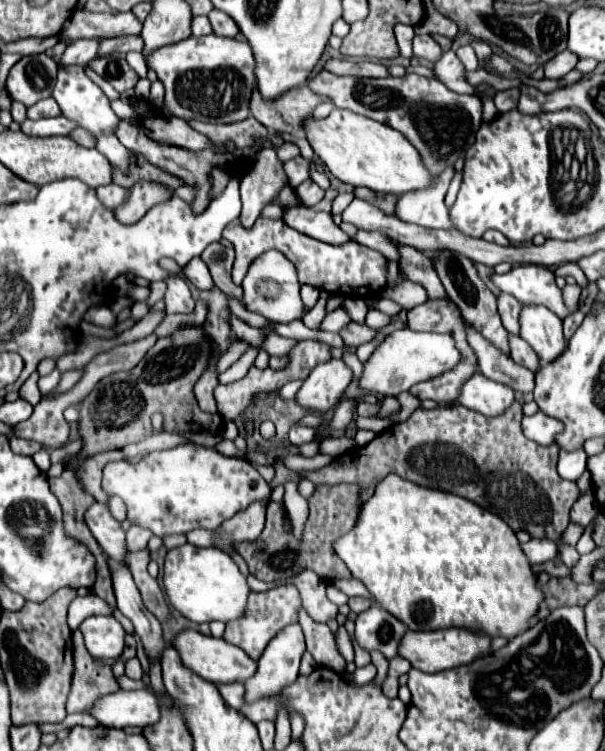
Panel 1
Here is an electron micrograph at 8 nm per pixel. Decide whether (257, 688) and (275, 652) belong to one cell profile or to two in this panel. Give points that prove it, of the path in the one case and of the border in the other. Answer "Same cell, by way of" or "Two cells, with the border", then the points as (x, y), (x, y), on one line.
Same cell, by way of (275, 679)

